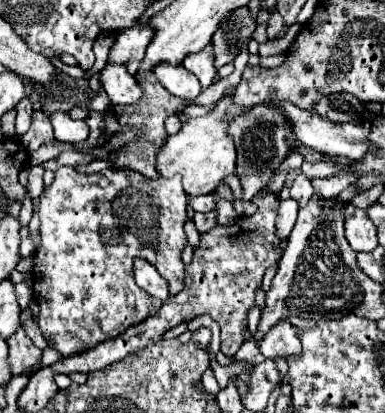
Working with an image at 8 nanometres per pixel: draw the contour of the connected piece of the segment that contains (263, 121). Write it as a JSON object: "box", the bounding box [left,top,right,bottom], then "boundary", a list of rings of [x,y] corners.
{"box":[228,104,294,200],"boundary":[[[266,104],[254,106],[254,110],[250,110],[248,114],[236,116],[228,126],[228,134],[232,136],[238,152],[238,174],[244,188],[244,200],[252,200],[268,184],[274,170],[288,156],[290,146],[294,142],[294,134],[282,114],[274,106]]]}

